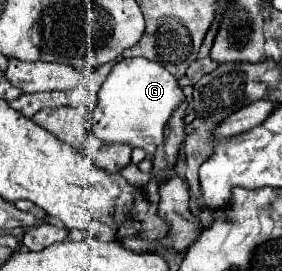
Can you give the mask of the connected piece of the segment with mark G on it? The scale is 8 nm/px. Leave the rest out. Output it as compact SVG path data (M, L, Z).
M122 58L104 80L94 114L82 122L98 140L106 144L128 144L142 148L146 154L164 142L164 126L172 112L184 102L178 80L158 62L146 58Z

